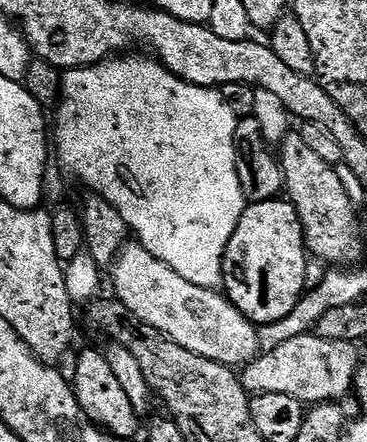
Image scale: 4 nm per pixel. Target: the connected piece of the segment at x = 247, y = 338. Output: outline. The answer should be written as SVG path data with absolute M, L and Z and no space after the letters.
M139 243L126 244L111 266L116 300L127 307L145 325L155 327L179 347L203 355L215 363L230 367L244 367L258 356L261 344L257 338L258 326L242 315L229 298L213 289L196 285L196 280L167 267L151 251Z

